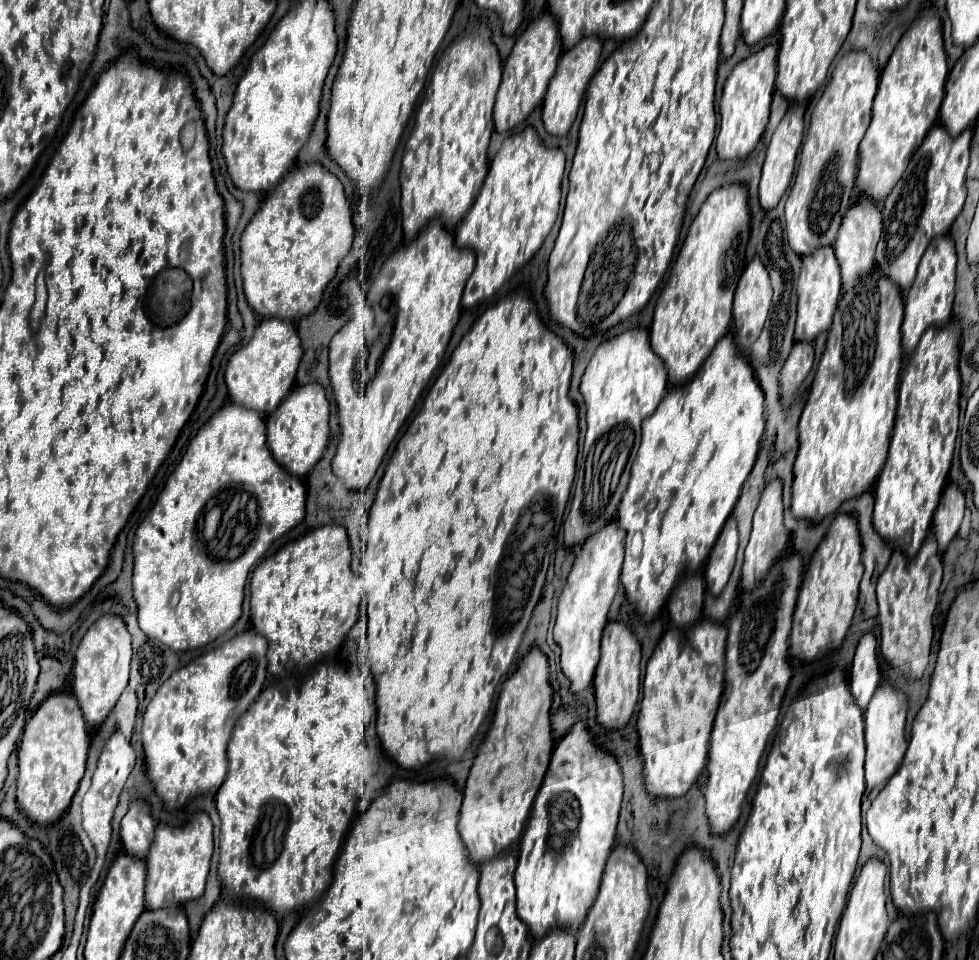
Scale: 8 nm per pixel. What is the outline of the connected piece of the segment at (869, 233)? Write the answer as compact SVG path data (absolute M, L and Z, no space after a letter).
M856 201L844 221L842 227L838 231L838 239L834 243L834 251L836 251L836 259L840 263L842 269L842 289L848 291L852 289L862 275L868 275L874 267L874 253L876 253L876 243L882 235L882 215L880 215L880 207L868 203L868 201Z

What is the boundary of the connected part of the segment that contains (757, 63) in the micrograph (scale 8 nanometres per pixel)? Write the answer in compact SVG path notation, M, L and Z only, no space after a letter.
M768 45L762 51L740 61L730 73L720 101L720 131L716 137L718 159L722 161L746 159L760 143L770 117L770 101L774 95L776 55L778 49L774 45Z

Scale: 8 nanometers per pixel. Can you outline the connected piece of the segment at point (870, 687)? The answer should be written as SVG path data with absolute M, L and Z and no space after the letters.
M866 633L858 643L852 665L852 679L850 679L852 695L858 707L862 707L862 711L868 707L878 685L880 685L880 671L876 659L876 637Z

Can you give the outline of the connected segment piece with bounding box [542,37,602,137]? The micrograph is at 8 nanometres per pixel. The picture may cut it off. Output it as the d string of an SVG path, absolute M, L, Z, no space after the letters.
M584 37L574 49L566 51L560 57L558 69L556 69L552 81L550 81L550 89L546 91L544 105L542 105L542 121L544 121L544 127L550 135L564 137L570 131L572 123L576 121L576 115L578 115L578 109L584 101L588 83L590 83L592 75L596 73L596 67L598 67L598 61L600 61L600 51L602 51L602 41L600 39Z

